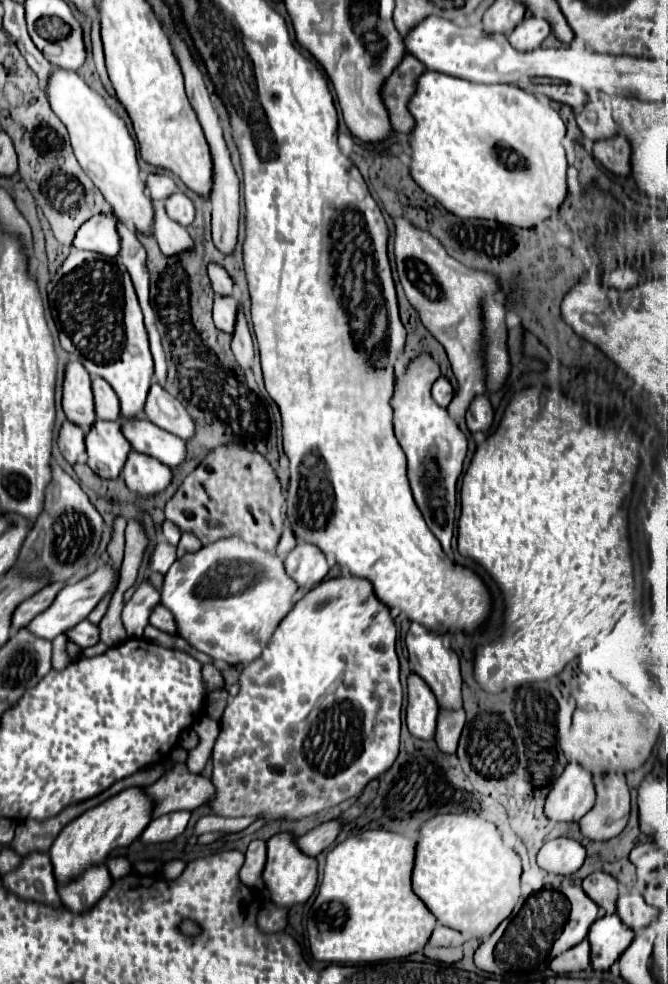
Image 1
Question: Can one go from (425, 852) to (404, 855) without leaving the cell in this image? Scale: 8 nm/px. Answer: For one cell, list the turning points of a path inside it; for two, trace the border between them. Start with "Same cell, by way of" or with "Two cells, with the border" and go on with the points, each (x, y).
Two cells, with the border (416, 838), (414, 867), (411, 875), (412, 890), (436, 917), (437, 923)

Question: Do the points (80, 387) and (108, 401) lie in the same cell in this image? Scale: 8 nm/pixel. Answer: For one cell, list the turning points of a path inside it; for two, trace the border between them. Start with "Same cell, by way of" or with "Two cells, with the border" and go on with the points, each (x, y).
Two cells, with the border (92, 376), (91, 383), (94, 395), (94, 406), (96, 409), (97, 420)

